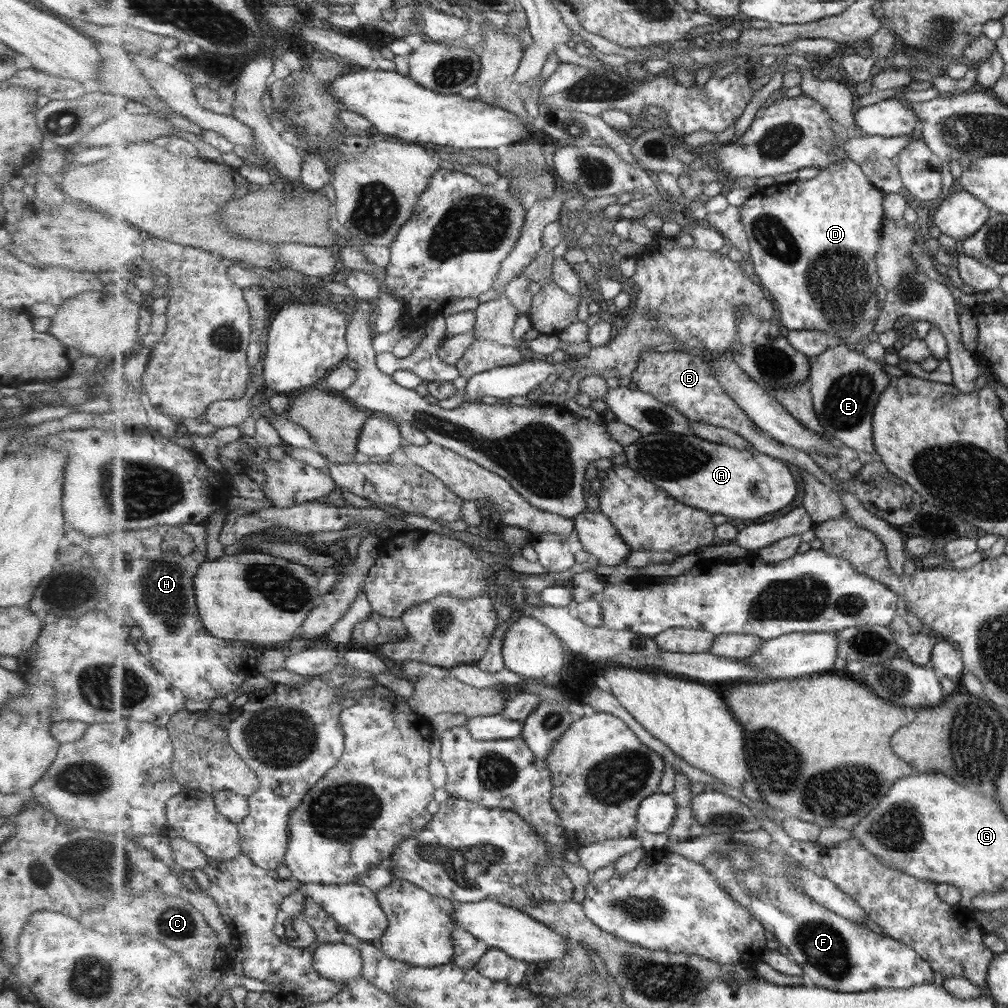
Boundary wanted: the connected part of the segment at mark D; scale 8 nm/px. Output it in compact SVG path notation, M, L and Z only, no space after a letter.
M845 159L833 162L829 166L822 168L820 173L813 180L797 179L789 183L775 183L768 187L762 188L755 196L752 196L740 206L741 220L745 225L747 236L749 237L750 253L751 253L751 272L765 289L772 294L775 302L779 307L779 323L787 331L811 331L821 330L827 335L831 335L834 343L838 340L846 340L846 343L855 344L855 346L863 346L867 340L867 336L875 331L879 315L882 309L879 308L879 298L877 298L877 286L879 286L880 276L878 275L878 252L882 248L882 236L884 229L884 219L886 211L884 210L883 201L885 193L866 175L866 171L862 166L855 164L853 161Z

